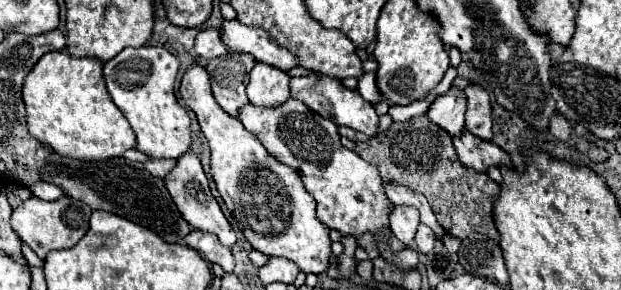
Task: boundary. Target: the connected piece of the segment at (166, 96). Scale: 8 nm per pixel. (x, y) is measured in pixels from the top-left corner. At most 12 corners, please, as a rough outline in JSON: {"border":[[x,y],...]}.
{"border":[[128,47],[104,63],[108,93],[150,159],[190,149],[174,95],[178,59]]}

